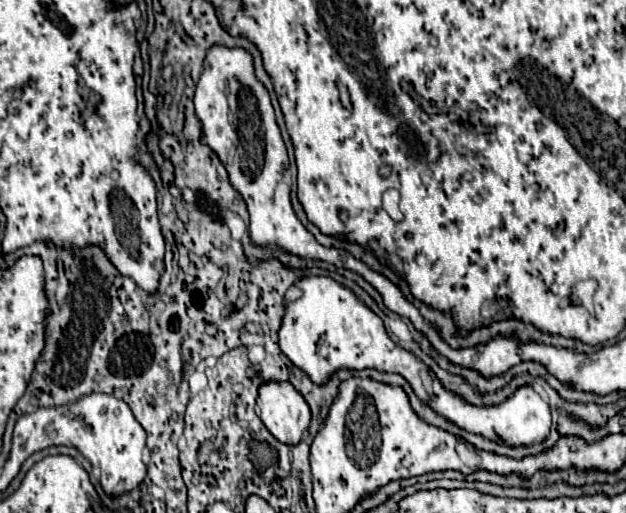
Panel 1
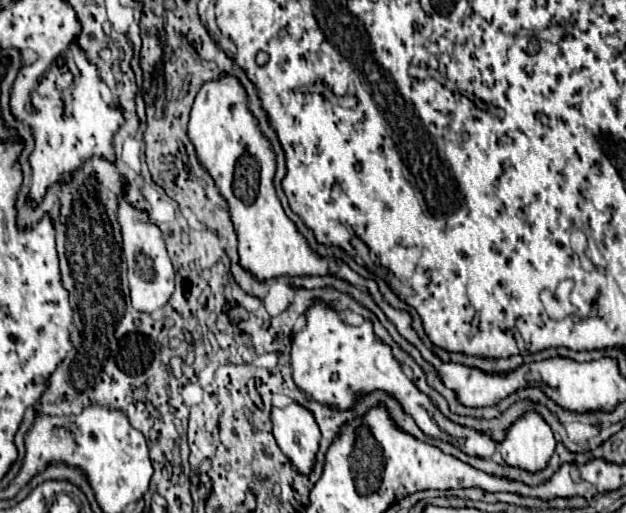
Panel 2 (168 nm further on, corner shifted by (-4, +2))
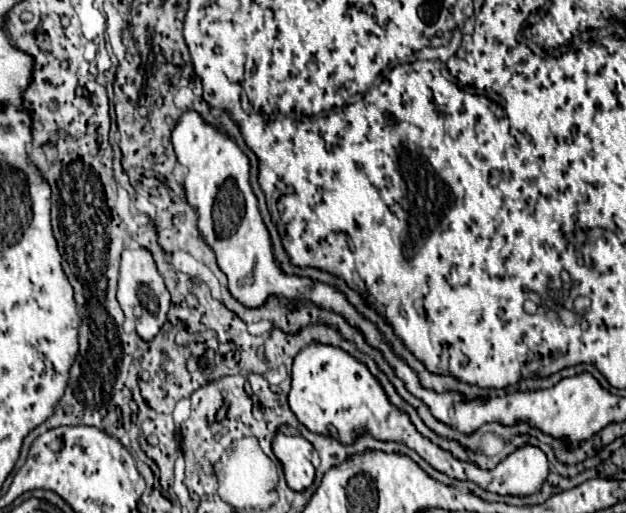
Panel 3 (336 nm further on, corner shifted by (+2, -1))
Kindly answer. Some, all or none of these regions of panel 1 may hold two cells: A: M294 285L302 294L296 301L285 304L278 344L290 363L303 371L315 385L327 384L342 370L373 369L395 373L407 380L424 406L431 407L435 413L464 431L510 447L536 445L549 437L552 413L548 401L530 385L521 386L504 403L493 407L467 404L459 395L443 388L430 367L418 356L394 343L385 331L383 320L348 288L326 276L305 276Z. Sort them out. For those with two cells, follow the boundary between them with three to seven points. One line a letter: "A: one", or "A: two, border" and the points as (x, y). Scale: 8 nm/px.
A: one

